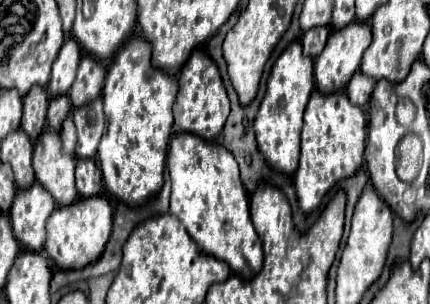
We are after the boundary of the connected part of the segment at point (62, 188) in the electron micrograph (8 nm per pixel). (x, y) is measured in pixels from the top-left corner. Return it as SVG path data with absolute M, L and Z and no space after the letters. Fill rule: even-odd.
M46 129L34 143L34 173L36 181L52 193L58 205L70 205L78 199L74 185L76 159L62 151L60 135Z

